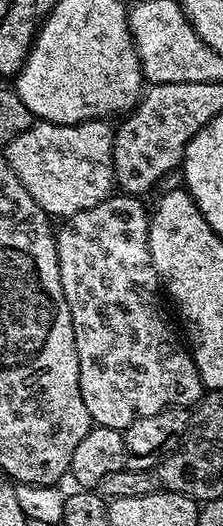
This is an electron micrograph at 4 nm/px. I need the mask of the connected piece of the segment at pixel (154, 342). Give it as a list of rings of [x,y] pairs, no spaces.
[[[113,195],[107,197],[98,207],[86,207],[86,211],[78,211],[78,215],[63,218],[61,227],[56,233],[56,250],[58,251],[58,267],[60,268],[60,282],[62,291],[66,295],[66,303],[70,307],[70,319],[74,323],[74,339],[78,347],[78,371],[80,372],[80,386],[82,387],[82,403],[86,403],[86,411],[90,411],[93,422],[102,427],[123,430],[134,423],[134,419],[146,419],[146,415],[158,415],[163,409],[177,407],[192,407],[205,396],[206,390],[202,379],[198,375],[198,367],[194,363],[191,352],[180,342],[164,305],[160,302],[162,286],[160,276],[156,274],[154,263],[150,259],[150,243],[148,242],[148,223],[150,220],[149,206],[144,206],[139,196]]]

